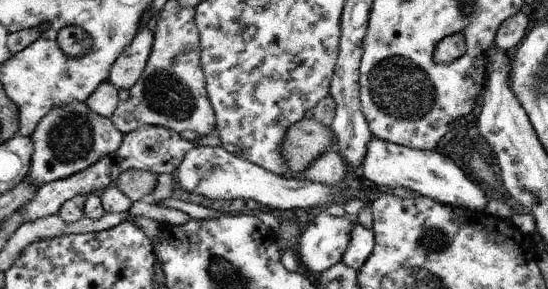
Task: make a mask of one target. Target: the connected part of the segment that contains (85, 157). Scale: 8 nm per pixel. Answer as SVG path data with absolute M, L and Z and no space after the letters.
M81 101L67 103L63 107L55 107L41 119L35 133L30 135L35 151L32 155L32 167L27 181L33 187L41 187L47 183L68 178L93 166L105 155L111 155L124 143L121 133L111 118L99 115Z

